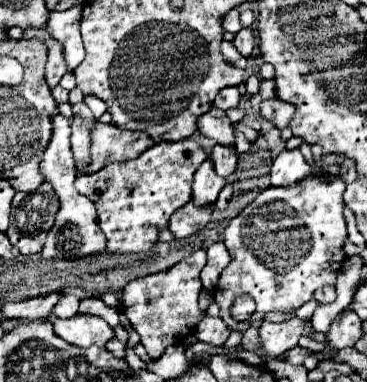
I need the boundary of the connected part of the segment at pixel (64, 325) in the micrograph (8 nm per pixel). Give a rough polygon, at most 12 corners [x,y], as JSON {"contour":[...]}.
{"contour":[[96,315],[48,317],[76,347],[106,347],[114,329]]}

